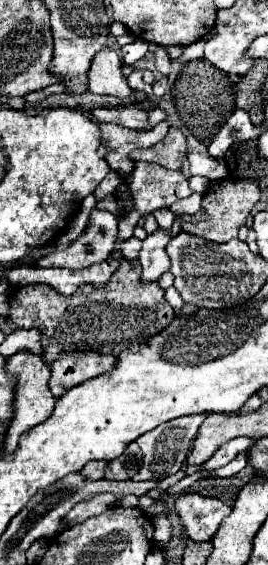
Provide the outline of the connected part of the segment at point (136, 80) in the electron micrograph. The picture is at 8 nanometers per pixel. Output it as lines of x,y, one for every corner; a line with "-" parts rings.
135,69
130,76
127,77
127,81
132,89
144,91
147,96
150,97
153,95
152,85
143,82
142,72
142,70

